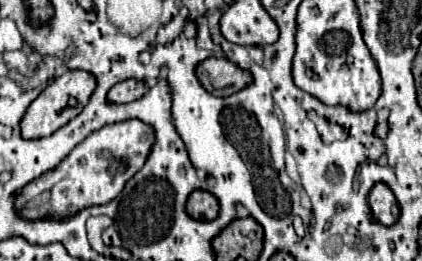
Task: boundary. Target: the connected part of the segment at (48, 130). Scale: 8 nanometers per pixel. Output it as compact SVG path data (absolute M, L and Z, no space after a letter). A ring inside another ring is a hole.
M67 70L61 76L57 76L55 80L49 82L49 86L31 102L31 106L27 108L25 116L21 118L21 136L25 140L35 140L35 138L45 138L49 134L53 134L55 130L59 130L61 126L65 126L71 118L75 118L79 114L79 110L87 104L87 98L93 94L95 90L95 78L89 72L83 70ZM69 98L77 100L77 106L69 106Z

